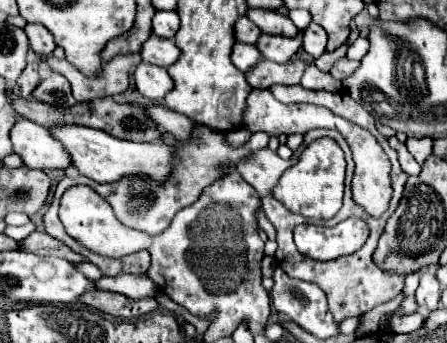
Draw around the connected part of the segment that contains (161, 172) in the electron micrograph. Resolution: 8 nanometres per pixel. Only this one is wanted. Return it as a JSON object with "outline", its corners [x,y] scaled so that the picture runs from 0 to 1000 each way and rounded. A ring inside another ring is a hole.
{"outline":[[[143,364],[134,376],[121,376],[121,399],[139,405],[143,429],[166,464],[166,487],[183,510],[219,534],[264,534],[282,516],[318,516],[318,522],[327,516],[362,539],[385,504],[385,464],[394,458],[394,429],[385,423],[371,423],[358,411],[349,417],[273,411],[273,405],[255,405],[251,394],[237,394],[233,382],[210,382],[201,370]]]}

